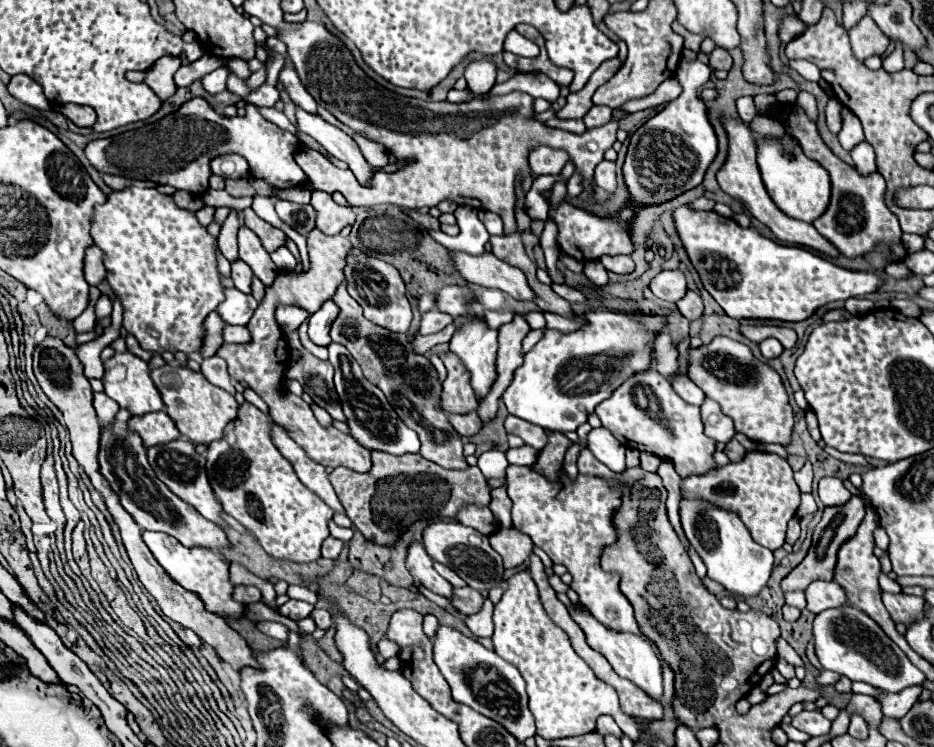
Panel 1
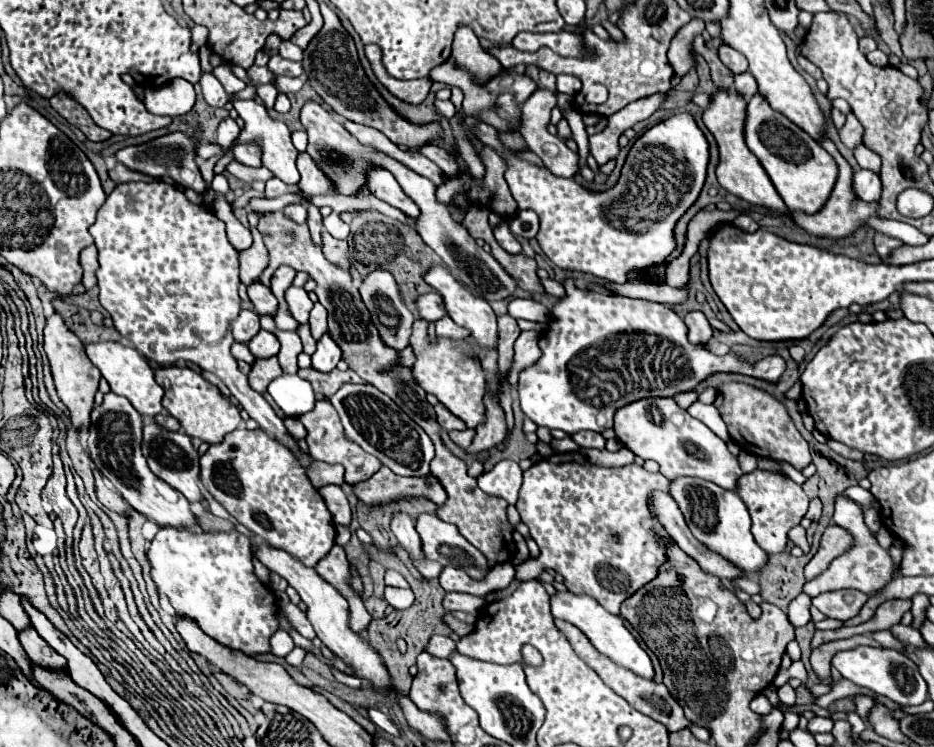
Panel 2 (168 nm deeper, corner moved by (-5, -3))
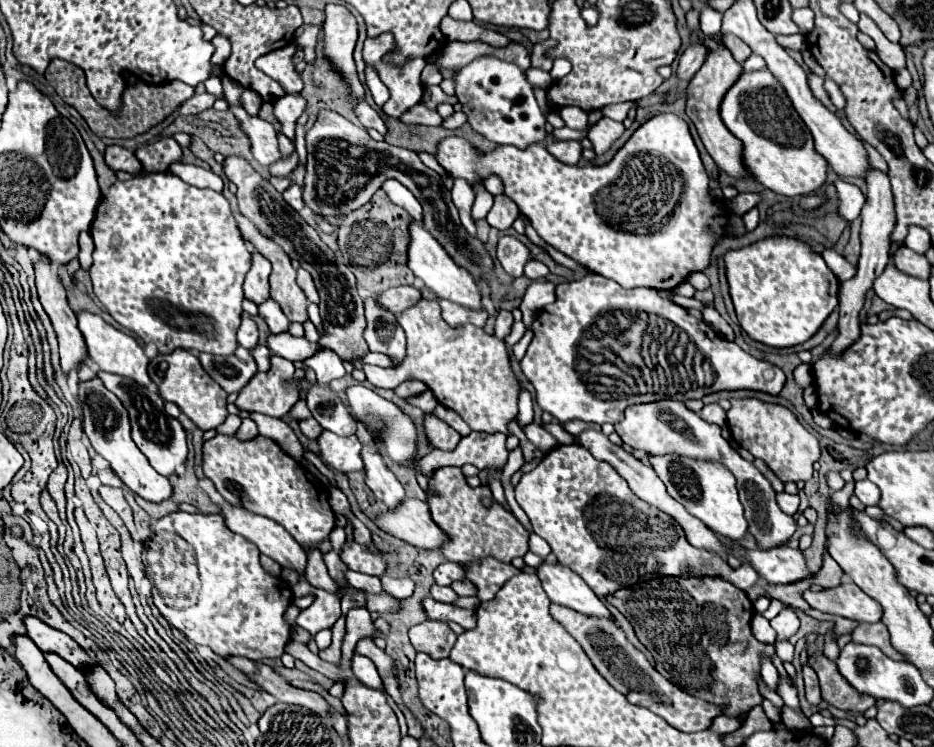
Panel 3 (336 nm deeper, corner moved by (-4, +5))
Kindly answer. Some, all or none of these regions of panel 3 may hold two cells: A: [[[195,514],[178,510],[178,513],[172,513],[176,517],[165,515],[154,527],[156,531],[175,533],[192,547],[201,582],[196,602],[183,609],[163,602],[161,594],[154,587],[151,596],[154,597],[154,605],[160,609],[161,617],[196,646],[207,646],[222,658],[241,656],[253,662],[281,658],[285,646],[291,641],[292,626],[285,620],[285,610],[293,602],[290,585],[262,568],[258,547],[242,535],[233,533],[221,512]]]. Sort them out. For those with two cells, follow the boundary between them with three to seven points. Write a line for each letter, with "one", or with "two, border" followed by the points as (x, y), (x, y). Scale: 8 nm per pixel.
A: one

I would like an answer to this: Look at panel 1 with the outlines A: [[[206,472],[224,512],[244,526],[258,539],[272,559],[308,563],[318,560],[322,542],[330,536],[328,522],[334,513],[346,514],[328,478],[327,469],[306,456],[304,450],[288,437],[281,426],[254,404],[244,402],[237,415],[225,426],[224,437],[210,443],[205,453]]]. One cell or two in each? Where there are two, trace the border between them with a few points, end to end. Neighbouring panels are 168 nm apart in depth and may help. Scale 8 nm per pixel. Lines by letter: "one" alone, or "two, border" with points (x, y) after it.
A: two, border (273, 423), (271, 437), (275, 447), (292, 464), (293, 470), (300, 481), (335, 512)

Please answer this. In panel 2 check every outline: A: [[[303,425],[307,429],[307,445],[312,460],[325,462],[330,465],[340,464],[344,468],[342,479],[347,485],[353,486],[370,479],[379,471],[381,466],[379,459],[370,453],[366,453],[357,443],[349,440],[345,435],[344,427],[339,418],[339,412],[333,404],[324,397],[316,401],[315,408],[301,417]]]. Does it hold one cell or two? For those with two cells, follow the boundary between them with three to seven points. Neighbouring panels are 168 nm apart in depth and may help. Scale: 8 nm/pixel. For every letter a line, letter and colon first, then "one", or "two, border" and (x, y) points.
A: one

